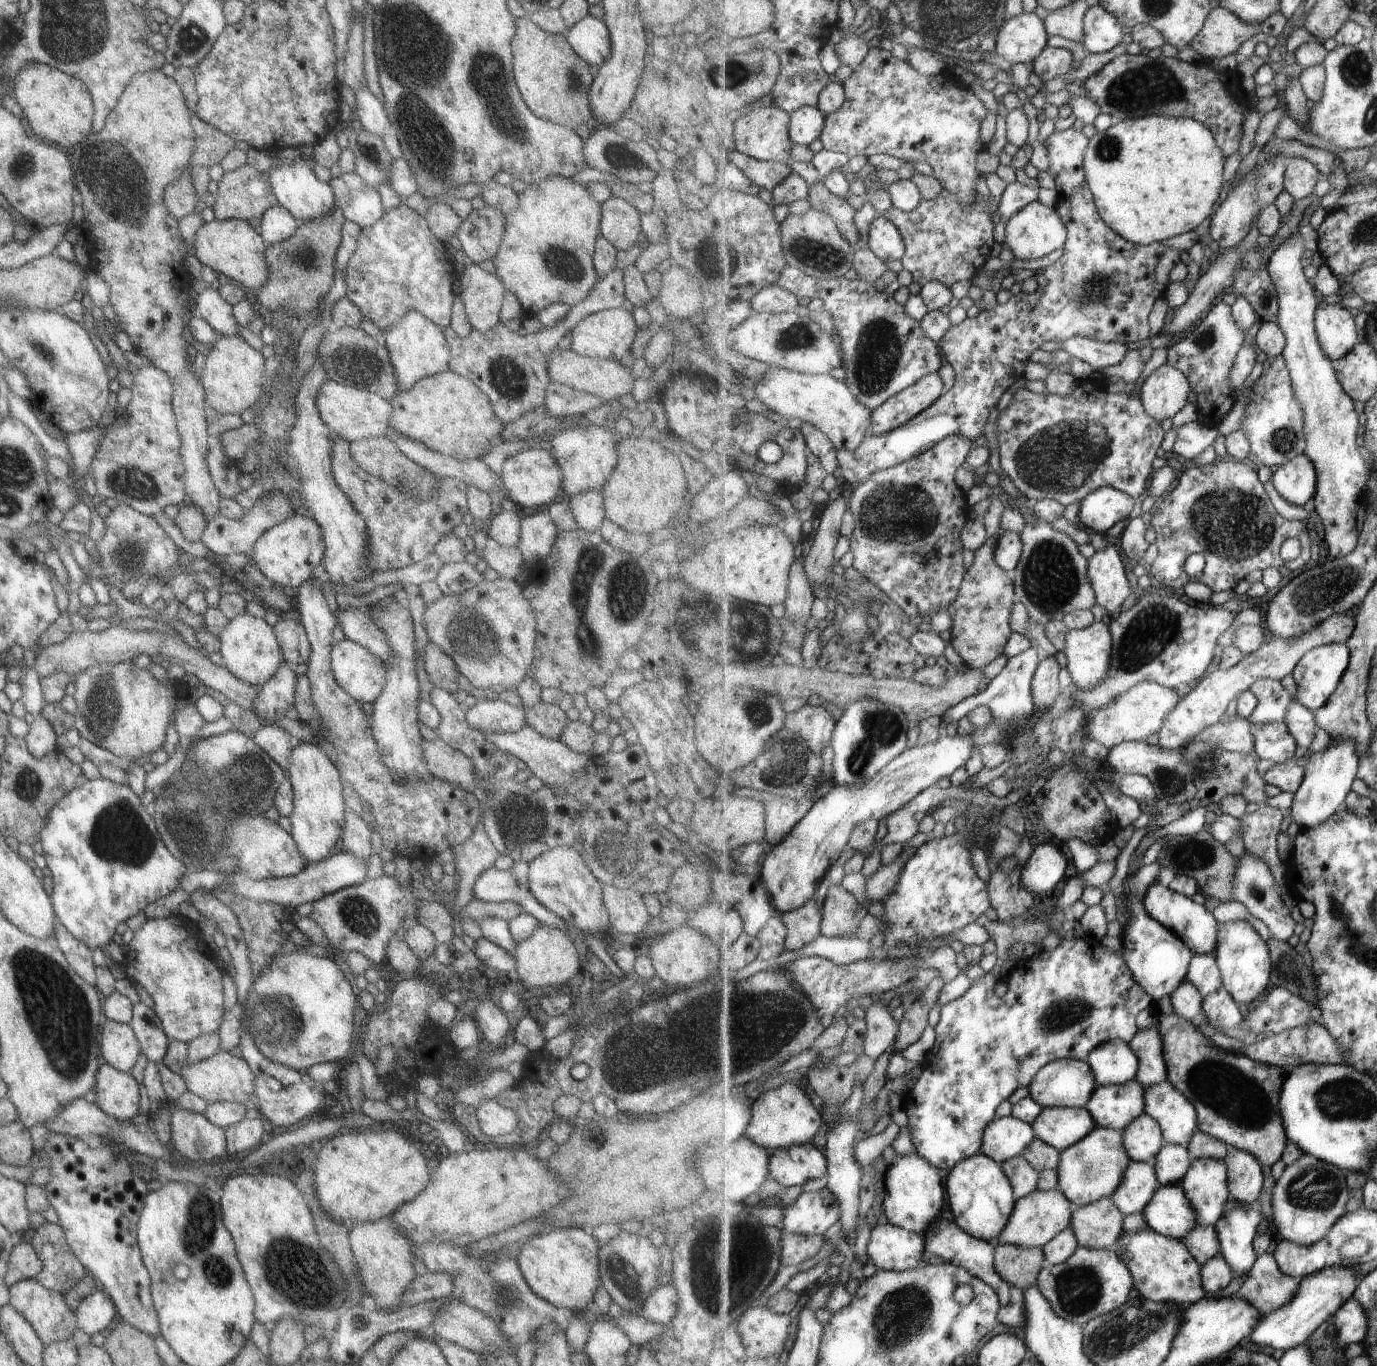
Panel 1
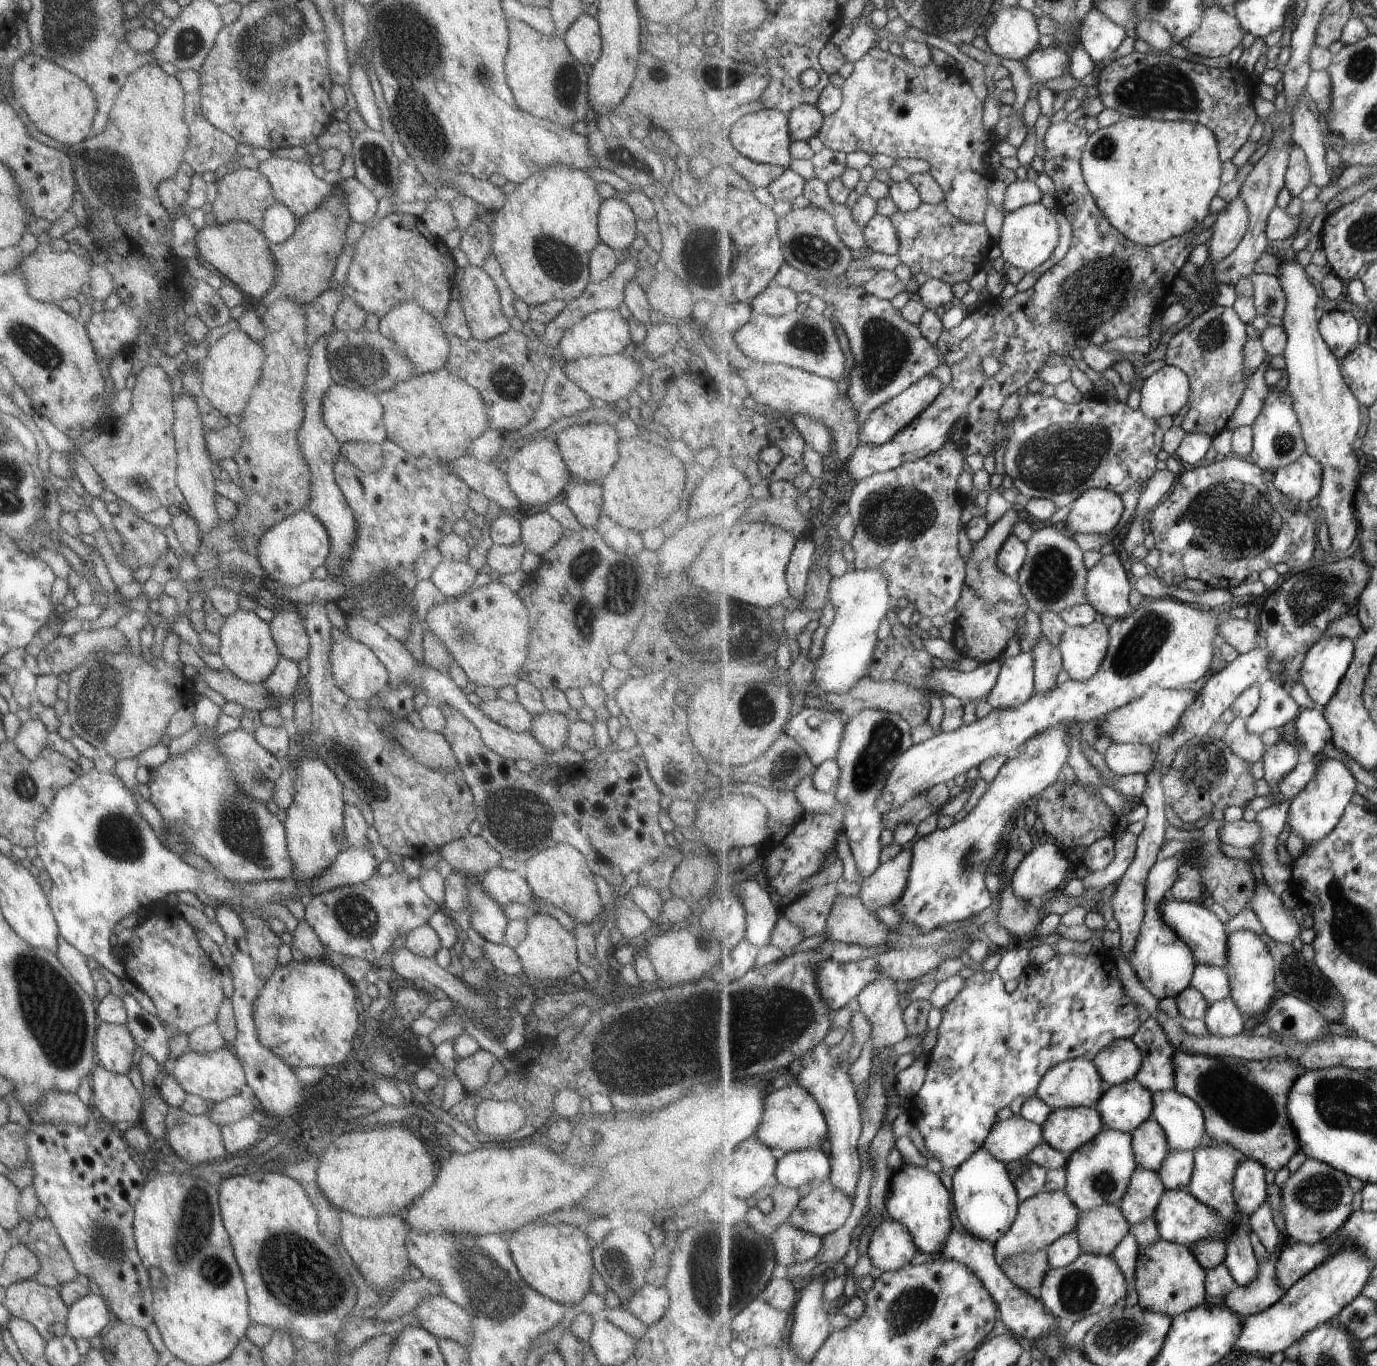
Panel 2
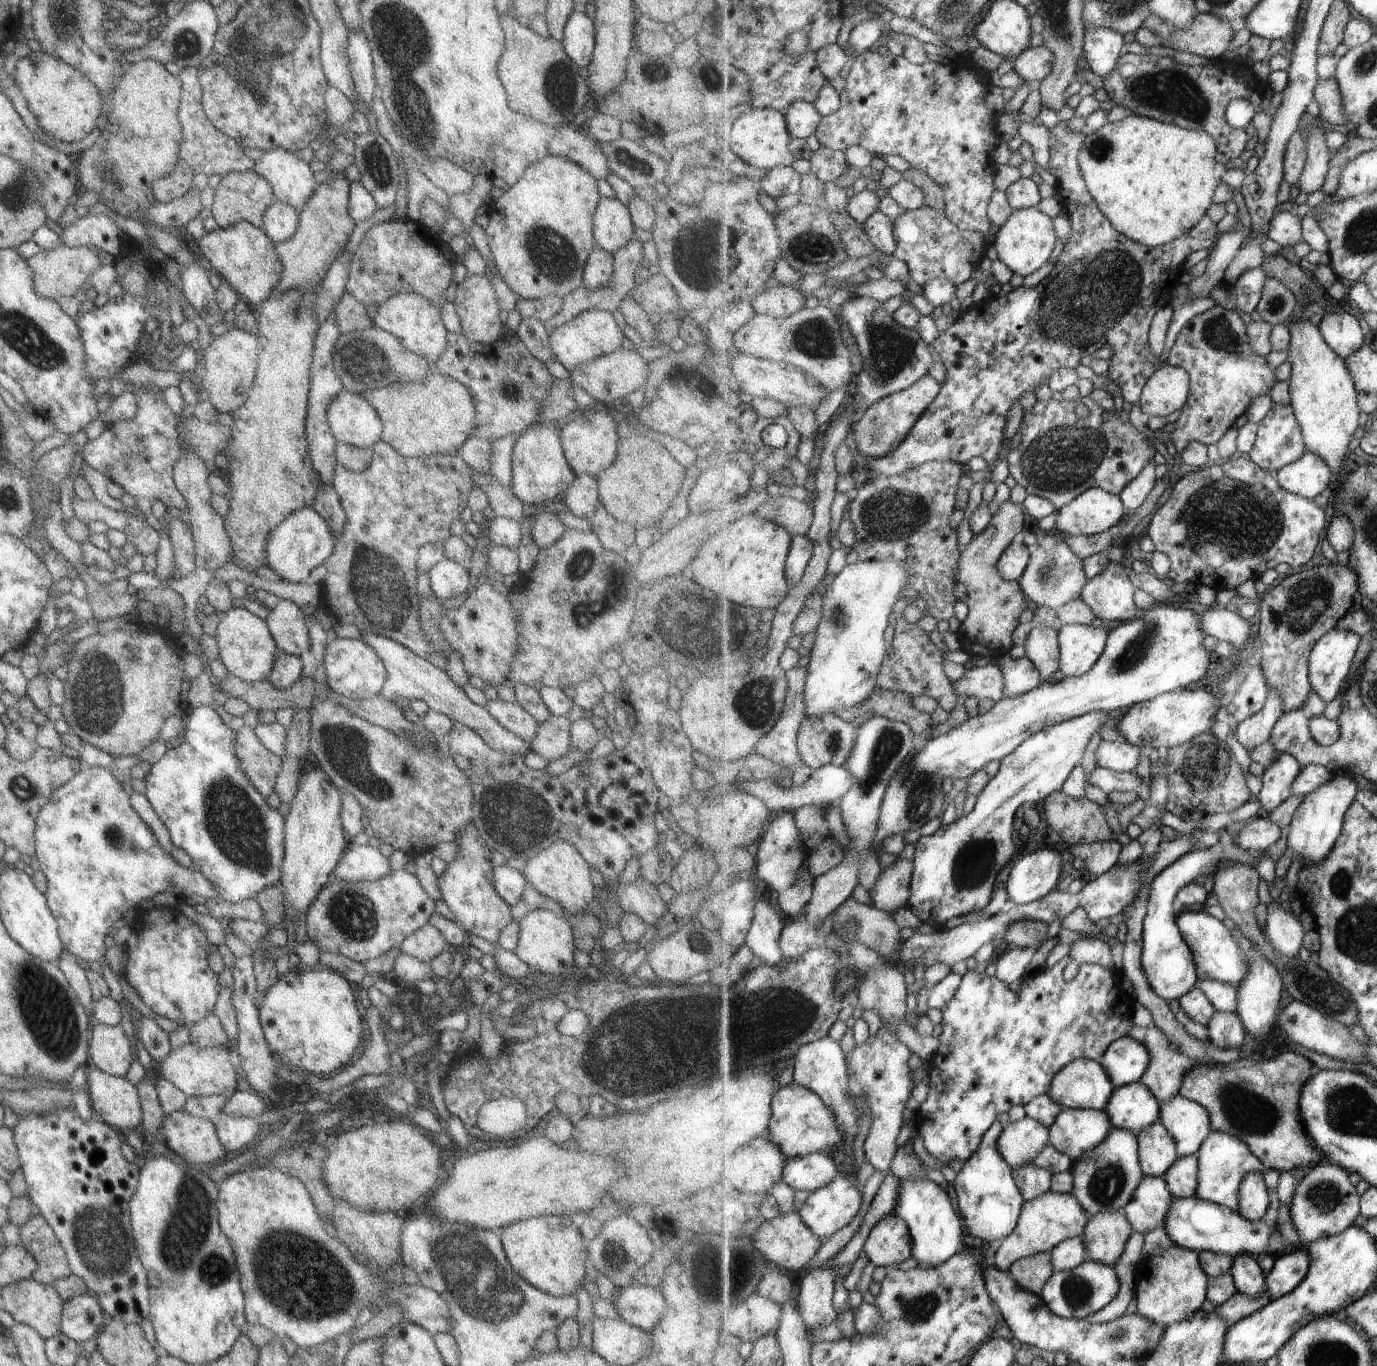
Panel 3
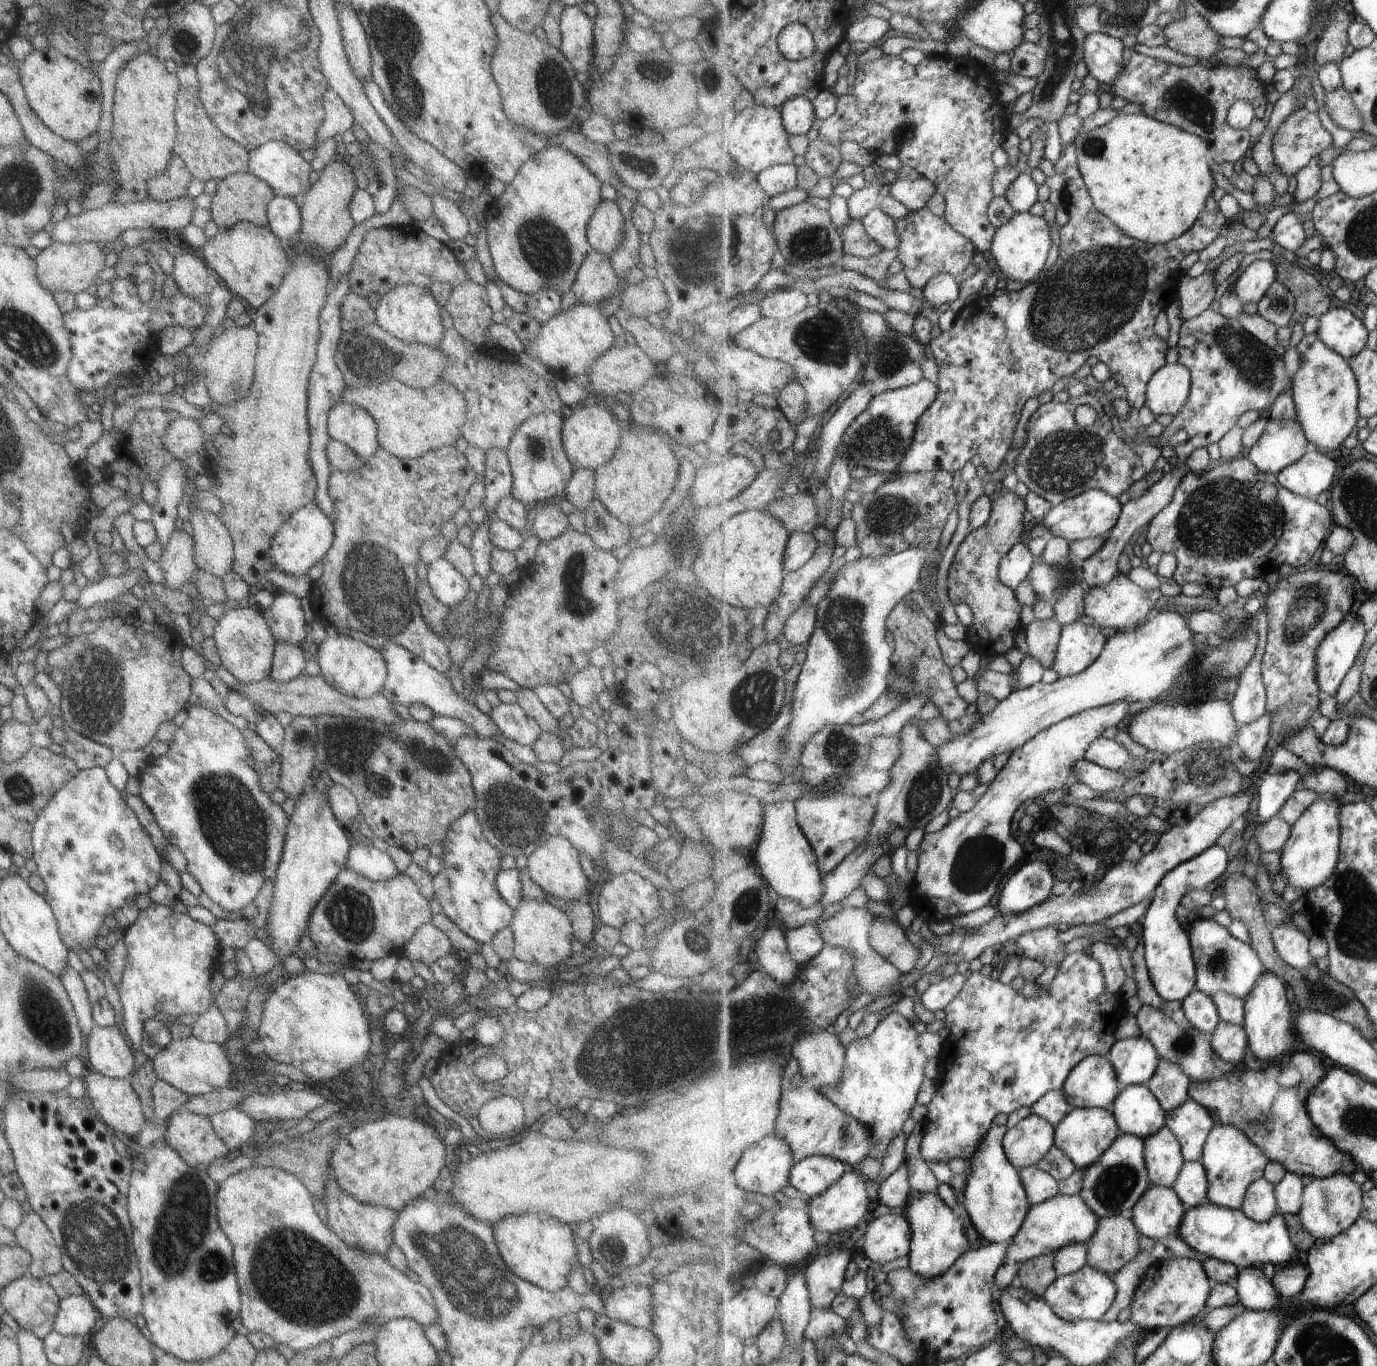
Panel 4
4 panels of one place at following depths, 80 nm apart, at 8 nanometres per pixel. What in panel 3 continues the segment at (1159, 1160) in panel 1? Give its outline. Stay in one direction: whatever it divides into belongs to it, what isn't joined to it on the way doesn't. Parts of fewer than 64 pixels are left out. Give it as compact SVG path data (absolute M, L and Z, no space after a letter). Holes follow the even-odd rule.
M1197 1155L1179 1156L1163 1178L1175 1198L1195 1197L1199 1182Z

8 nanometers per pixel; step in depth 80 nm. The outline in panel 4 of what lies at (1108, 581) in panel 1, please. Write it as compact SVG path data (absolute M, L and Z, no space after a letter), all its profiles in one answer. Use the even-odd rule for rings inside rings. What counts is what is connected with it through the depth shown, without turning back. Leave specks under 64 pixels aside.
M1119 573L1112 582L1102 585L1088 586L1085 595L1086 614L1085 617L1090 623L1099 627L1114 628L1117 631L1137 628L1142 625L1151 608L1158 608L1160 603L1153 602L1158 600L1160 591L1148 591L1137 586L1126 574Z

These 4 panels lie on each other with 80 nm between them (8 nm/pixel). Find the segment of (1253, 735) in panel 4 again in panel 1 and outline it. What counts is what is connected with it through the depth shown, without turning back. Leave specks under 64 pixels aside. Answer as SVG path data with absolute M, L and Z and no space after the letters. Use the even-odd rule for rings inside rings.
M1257 679L1250 688L1257 698L1259 704L1253 711L1250 719L1254 723L1266 725L1283 721L1286 717L1289 705L1294 698L1289 694L1289 690L1277 679Z

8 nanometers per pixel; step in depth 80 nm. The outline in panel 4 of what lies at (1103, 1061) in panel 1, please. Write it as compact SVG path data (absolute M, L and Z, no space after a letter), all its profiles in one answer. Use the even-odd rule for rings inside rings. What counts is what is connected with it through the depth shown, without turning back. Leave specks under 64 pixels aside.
M1126 1036L1111 1047L1108 1059L1115 1067L1119 1082L1141 1085L1157 1072L1160 1053L1147 1037Z

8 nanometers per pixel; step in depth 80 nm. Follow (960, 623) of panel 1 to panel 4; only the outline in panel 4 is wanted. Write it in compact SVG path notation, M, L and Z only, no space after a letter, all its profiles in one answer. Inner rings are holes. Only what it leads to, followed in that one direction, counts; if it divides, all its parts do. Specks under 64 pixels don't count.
M1006 489L994 502L993 514L987 525L970 531L961 542L949 569L948 596L953 604L968 604L972 608L974 624L968 627L965 641L970 648L984 657L1004 655L1015 647L1015 636L1023 625L1023 605L1013 587L1000 579L1000 564L1004 556L1021 540L1026 507L1023 498Z

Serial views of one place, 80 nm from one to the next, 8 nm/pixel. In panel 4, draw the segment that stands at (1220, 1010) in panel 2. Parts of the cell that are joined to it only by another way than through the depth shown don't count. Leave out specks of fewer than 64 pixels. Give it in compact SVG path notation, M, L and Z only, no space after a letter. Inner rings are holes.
M1221 1021L1216 1026L1217 1030L1212 1034L1212 1048L1222 1060L1242 1066L1242 1060L1247 1054L1248 1034L1243 1025Z

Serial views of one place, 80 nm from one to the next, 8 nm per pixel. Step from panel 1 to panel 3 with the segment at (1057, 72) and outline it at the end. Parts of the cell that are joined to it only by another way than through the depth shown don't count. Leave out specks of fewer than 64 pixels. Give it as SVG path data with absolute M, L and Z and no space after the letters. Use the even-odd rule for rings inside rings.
M1047 45L1029 47L1015 60L1015 71L1020 78L1035 86L1041 84L1051 74L1056 56Z

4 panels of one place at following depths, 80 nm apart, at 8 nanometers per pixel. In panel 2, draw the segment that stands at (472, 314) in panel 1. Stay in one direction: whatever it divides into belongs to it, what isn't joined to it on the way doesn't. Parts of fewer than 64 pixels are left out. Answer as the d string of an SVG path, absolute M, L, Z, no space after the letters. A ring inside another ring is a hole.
M480 266L463 267L461 281L454 285L459 291L458 299L470 337L484 341L511 328L509 319L499 309L495 283Z

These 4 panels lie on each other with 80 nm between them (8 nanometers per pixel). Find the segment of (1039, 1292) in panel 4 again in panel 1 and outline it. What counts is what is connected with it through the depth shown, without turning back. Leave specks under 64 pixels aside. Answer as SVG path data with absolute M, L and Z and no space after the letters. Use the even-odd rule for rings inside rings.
M998 1239L994 1243L997 1272L1009 1284L1018 1286L1022 1291L1037 1284L1038 1276L1045 1268L1042 1247L1016 1247L1014 1244L999 1243Z

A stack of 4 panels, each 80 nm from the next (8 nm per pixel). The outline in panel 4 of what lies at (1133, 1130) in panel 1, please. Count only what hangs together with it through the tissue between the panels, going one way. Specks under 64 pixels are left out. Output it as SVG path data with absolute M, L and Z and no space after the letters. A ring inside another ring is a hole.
M1165 1126L1144 1141L1145 1164L1150 1179L1155 1184L1172 1187L1187 1162L1176 1133Z

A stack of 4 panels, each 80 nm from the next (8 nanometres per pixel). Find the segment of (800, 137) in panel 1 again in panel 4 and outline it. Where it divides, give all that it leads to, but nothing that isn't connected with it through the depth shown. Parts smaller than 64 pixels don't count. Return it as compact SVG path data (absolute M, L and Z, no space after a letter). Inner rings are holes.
M805 97L789 99L780 111L784 118L785 128L790 135L807 134L818 119L812 101Z

